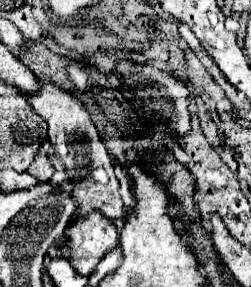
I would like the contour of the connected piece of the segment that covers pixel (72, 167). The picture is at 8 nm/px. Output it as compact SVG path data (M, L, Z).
M40 81L40 85L42 85L40 93L30 97L30 105L48 123L48 141L54 149L54 155L60 155L60 159L66 167L66 175L72 183L70 195L78 203L78 207L72 215L72 221L88 217L92 211L100 211L112 223L116 219L122 219L126 213L124 213L124 203L118 193L118 179L114 175L112 159L110 159L104 143L100 141L98 131L88 115L88 111L82 107L82 103L76 97L72 97L64 89L56 87L48 81Z

